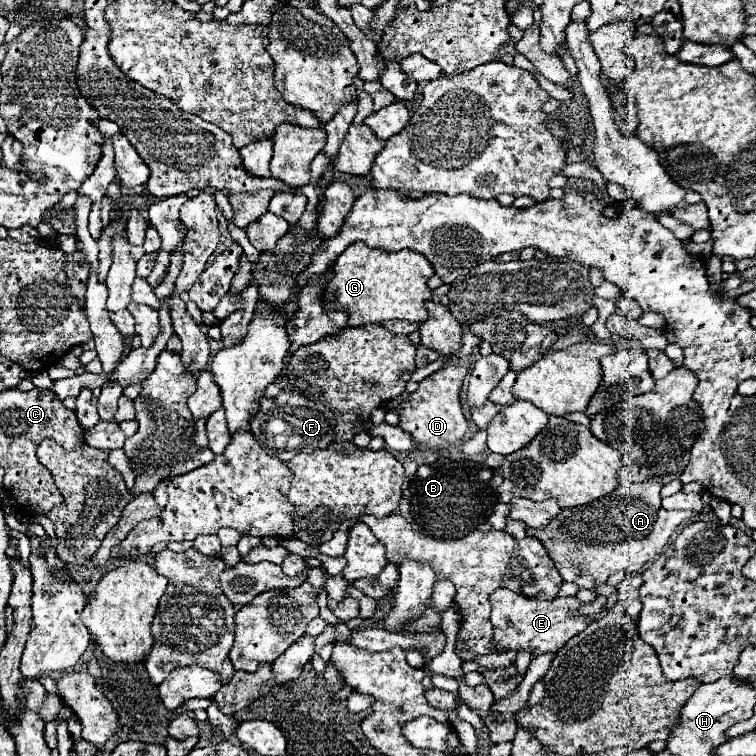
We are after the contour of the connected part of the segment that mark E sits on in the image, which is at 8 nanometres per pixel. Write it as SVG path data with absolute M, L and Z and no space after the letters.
M498 589L490 595L492 603L492 625L494 625L494 645L498 649L512 649L522 651L530 649L534 655L546 653L546 651L558 651L562 649L570 637L584 631L590 625L590 619L586 615L572 615L574 609L578 609L582 603L578 603L576 597L556 597L552 601L532 599L518 593L512 593L510 589Z

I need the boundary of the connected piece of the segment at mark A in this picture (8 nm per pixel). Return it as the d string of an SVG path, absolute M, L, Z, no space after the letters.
M644 481L638 487L632 489L616 489L610 497L602 497L590 505L578 507L578 509L564 509L548 527L540 529L528 529L528 535L538 537L544 547L548 549L548 555L554 563L554 567L560 571L560 577L564 581L576 583L578 587L584 589L596 589L606 583L610 573L614 571L624 571L626 575L640 571L644 565L652 563L666 547L668 539L676 531L676 527L690 519L694 513L676 513L676 511L666 511L662 507L662 497L660 497L662 483L654 481Z

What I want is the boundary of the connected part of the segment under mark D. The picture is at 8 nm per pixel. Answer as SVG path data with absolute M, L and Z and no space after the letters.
M446 365L444 369L436 371L434 375L426 377L418 391L408 395L406 405L400 409L400 423L406 433L414 437L416 445L422 445L426 449L444 449L444 447L456 447L462 443L462 439L468 433L468 421L462 413L460 405L460 387L466 377L468 369L460 365Z

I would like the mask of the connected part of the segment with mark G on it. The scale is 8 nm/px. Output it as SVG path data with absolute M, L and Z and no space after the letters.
M358 241L336 259L332 267L332 279L328 281L322 295L324 307L344 309L350 317L350 327L360 327L366 323L384 323L390 319L424 323L428 319L424 303L432 299L432 291L428 287L430 277L432 265L426 261L426 257L408 249L398 253L382 253Z

